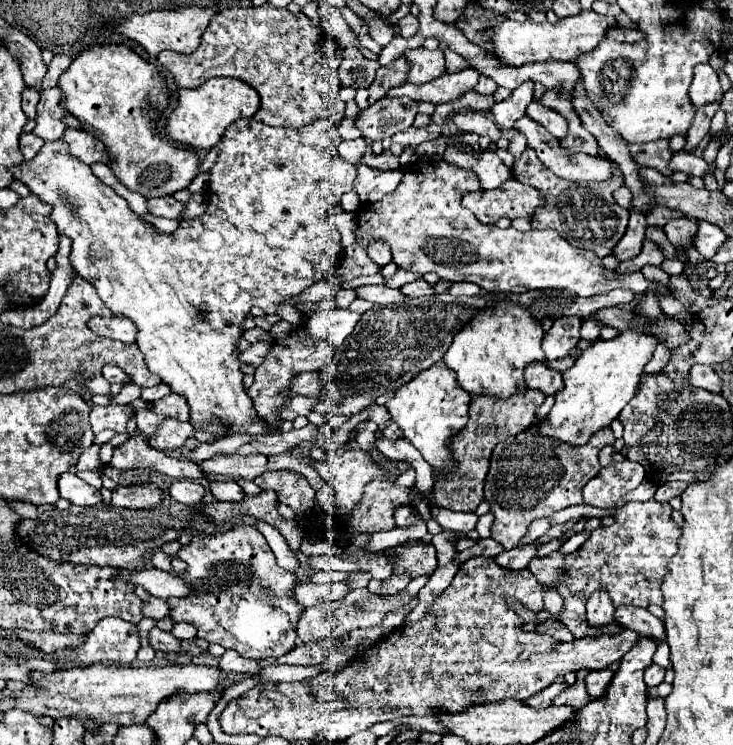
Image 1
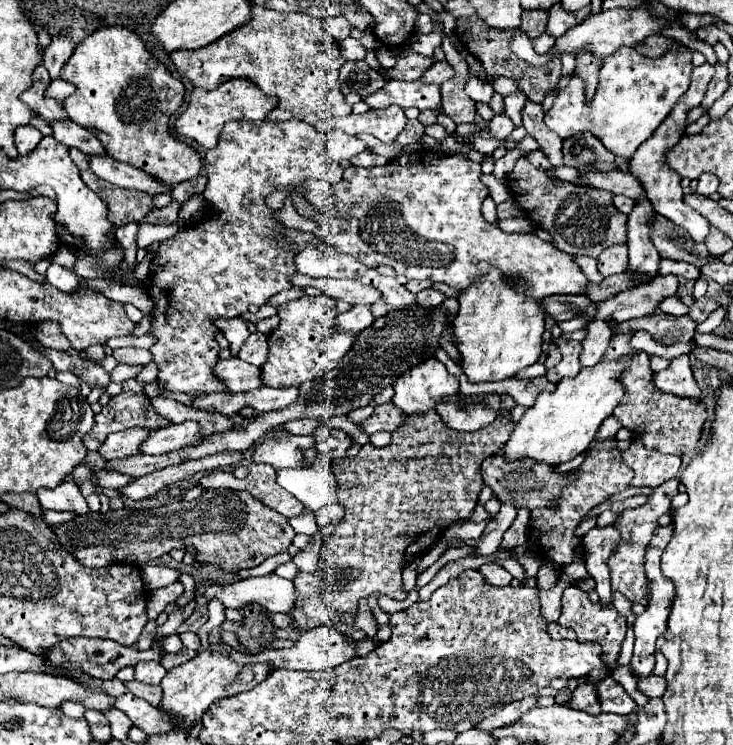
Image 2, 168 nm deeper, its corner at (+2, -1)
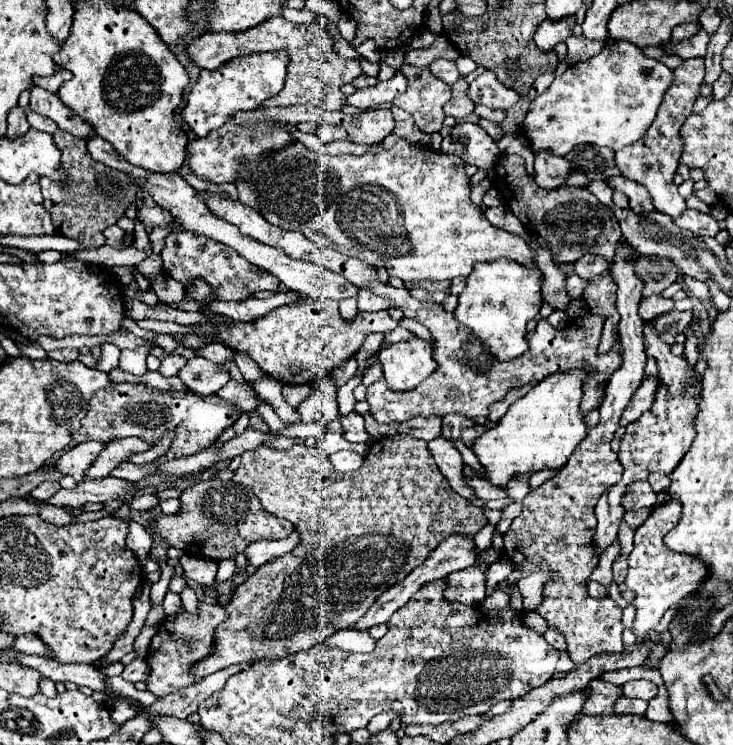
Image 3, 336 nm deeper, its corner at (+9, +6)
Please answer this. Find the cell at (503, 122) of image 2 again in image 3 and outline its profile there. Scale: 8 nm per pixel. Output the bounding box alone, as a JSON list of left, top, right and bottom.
[442,123,500,171]

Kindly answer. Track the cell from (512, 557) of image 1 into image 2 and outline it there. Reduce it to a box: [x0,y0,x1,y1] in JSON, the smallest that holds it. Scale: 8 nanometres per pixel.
[479,562,513,586]

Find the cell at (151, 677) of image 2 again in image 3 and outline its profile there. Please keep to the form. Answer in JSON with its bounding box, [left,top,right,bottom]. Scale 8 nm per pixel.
[122,657,148,683]

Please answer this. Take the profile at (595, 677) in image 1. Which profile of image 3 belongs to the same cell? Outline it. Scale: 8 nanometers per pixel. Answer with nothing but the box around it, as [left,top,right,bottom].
[616,697,648,717]

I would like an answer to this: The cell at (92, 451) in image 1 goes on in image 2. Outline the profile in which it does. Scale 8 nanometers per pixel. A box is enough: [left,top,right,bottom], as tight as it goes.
[95,470,133,488]

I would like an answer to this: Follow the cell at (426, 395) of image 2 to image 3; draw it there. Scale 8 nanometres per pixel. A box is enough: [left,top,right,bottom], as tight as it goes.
[378,337,436,391]

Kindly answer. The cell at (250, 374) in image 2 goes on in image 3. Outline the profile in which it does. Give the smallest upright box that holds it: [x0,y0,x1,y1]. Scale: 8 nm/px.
[178,357,230,397]

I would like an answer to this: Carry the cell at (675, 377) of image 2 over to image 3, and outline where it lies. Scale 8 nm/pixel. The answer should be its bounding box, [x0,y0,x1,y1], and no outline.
[620,377,656,427]

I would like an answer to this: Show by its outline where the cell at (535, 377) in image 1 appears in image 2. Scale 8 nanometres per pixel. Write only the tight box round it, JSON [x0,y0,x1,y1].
[487,376,555,406]

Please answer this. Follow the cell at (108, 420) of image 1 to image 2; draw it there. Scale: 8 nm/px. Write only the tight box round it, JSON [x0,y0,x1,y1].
[83,392,167,450]

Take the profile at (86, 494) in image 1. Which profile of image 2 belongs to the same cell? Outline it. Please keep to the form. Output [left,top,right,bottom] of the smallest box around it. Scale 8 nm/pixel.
[37,482,89,514]

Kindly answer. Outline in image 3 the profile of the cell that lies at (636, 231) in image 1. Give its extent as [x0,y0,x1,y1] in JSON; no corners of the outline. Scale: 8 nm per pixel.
[574,253,610,279]

